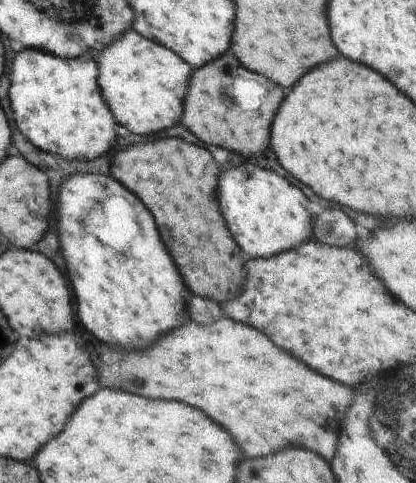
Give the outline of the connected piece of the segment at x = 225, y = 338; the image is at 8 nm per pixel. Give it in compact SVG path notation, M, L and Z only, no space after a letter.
M227 316L210 325L199 324L191 319L179 330L163 336L153 348L145 352L117 352L117 348L99 344L99 358L103 366L101 382L105 386L143 394L147 398L179 400L193 408L199 408L211 420L229 430L233 440L237 440L241 452L249 458L269 456L295 444L297 448L301 446L317 452L330 462L343 429L347 408L353 402L353 390L349 386L313 372L301 360L277 348L263 332L247 324L239 324Z

